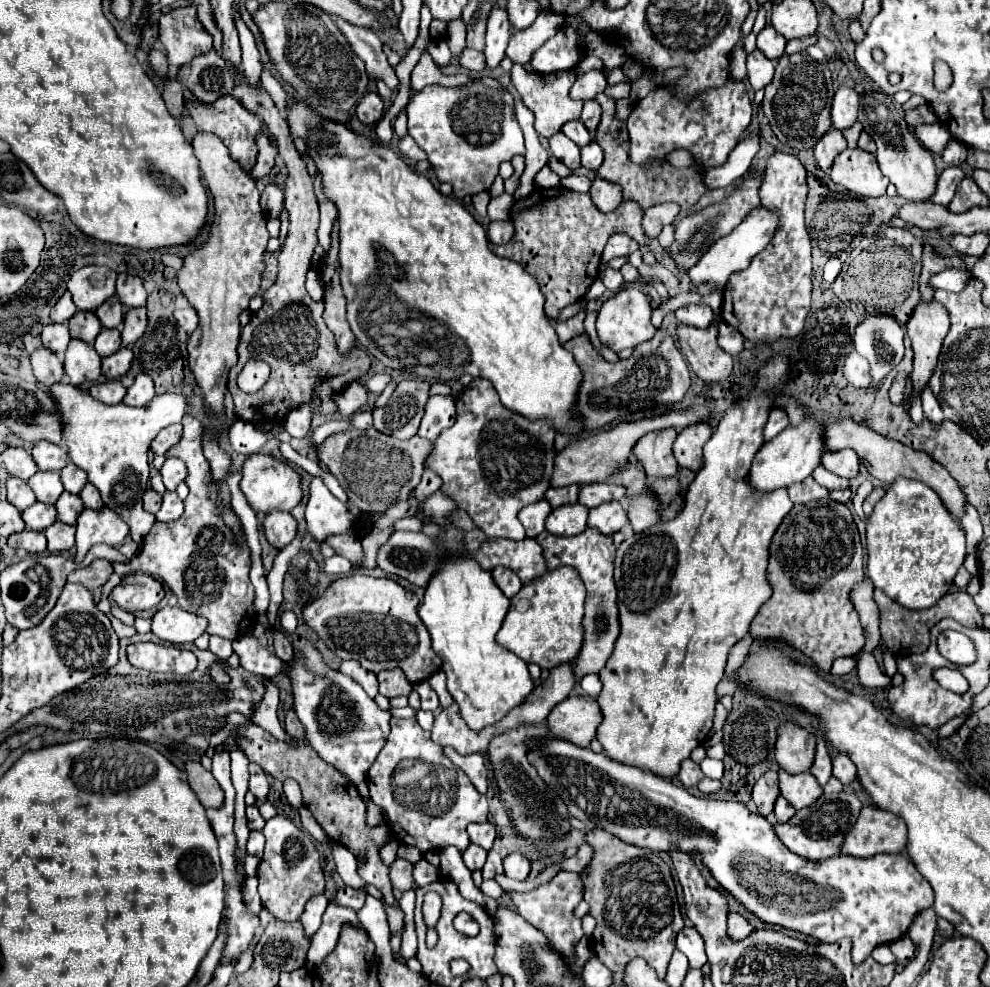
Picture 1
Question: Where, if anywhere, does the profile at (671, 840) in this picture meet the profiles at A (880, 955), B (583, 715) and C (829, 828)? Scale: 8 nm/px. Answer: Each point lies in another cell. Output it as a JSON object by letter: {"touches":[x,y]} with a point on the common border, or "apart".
{"A":{"touches":[877,946]},"B":{"touches":[570,742]},"C":{"touches":[796,853]}}

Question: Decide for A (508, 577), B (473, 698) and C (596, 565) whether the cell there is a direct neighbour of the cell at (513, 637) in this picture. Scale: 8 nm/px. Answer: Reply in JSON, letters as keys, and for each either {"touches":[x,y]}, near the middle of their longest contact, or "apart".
{"A":{"touches":[517,592]},"B":{"touches":[501,644]},"C":{"touches":[583,606]}}

